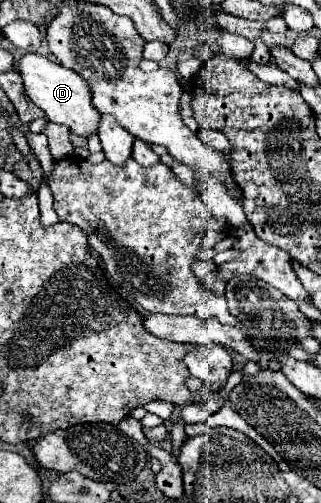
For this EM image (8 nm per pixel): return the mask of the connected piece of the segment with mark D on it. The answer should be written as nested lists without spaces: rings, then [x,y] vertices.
[[[23,54],[19,60],[19,74],[25,84],[27,96],[33,100],[35,106],[39,106],[49,122],[65,124],[73,134],[77,136],[91,136],[97,132],[97,116],[99,112],[93,108],[89,98],[89,86],[85,86],[85,80],[77,76],[77,72],[61,66],[59,62],[51,62],[43,54]]]

